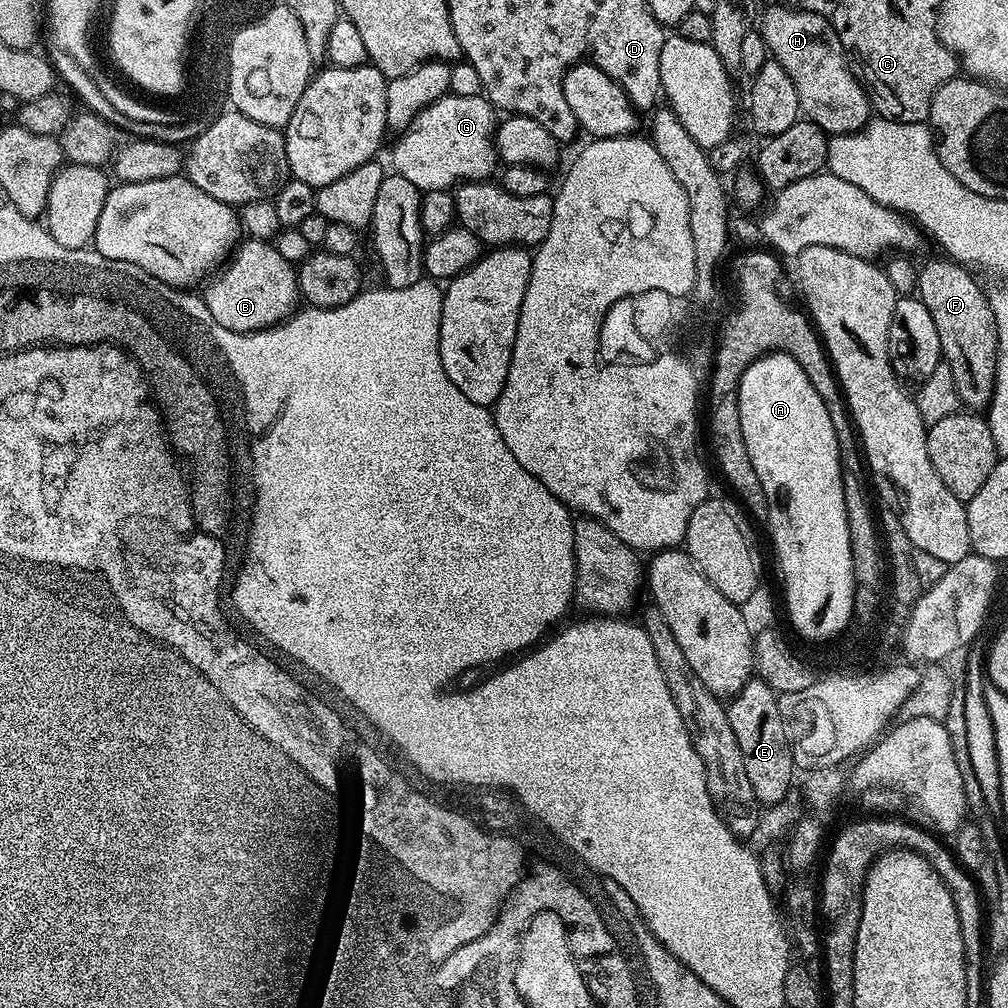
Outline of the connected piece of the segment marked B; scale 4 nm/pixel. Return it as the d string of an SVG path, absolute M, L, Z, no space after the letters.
M241 239L224 270L213 284L203 285L202 299L210 314L214 314L216 321L222 322L228 330L257 332L263 328L275 328L297 311L296 300L301 299L298 272L289 260L278 254L275 243Z

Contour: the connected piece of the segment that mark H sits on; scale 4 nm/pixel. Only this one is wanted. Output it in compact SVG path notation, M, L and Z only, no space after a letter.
M768 8L759 13L758 31L766 42L771 59L777 60L790 74L790 82L794 82L794 90L798 90L801 113L812 123L818 125L825 134L841 136L847 132L857 132L870 119L868 94L848 66L844 56L842 42L838 42L838 34L832 28L831 19L827 15L819 16L816 12L803 12L796 8Z

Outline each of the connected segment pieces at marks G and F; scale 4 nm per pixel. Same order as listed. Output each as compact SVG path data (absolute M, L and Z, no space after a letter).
M453 94L438 98L428 108L420 113L403 129L392 148L392 164L395 175L404 176L421 193L430 190L455 189L458 182L465 180L488 180L491 172L497 171L498 157L496 154L496 125L498 123L497 109L483 95L474 97L460 97Z
M951 258L943 259L928 260L919 265L918 298L924 303L926 310L930 310L930 318L934 318L934 326L940 339L940 355L943 363L950 366L950 374L954 374L954 386L960 395L961 405L968 410L984 410L992 402L992 391L996 385L996 360L1000 357L994 310L990 310L988 292L980 289L980 284L971 276L971 271Z

